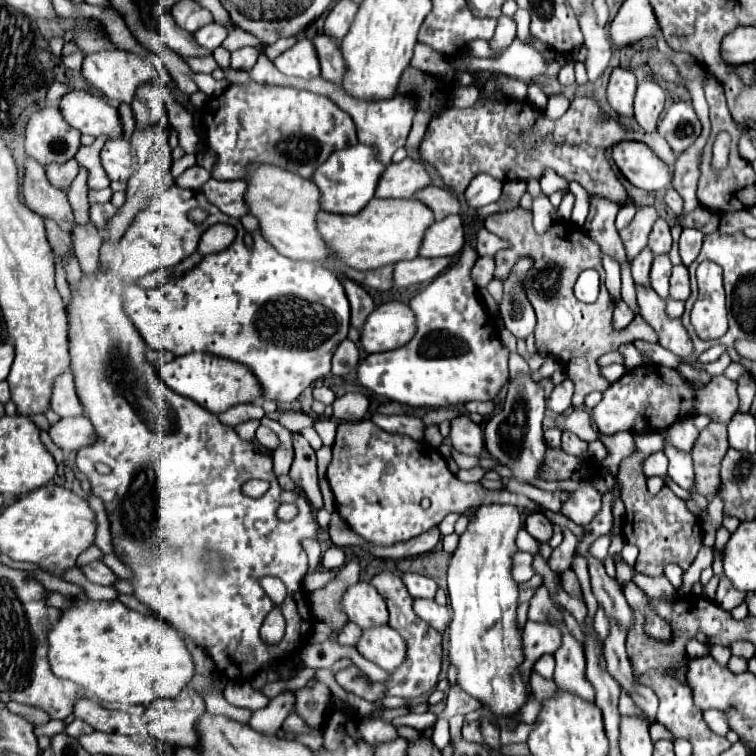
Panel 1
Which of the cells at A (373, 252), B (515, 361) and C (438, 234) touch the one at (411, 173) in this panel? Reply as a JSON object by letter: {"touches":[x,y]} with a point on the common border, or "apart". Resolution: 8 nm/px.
{"A":{"touches":[392,198]},"B":"apart","C":"apart"}

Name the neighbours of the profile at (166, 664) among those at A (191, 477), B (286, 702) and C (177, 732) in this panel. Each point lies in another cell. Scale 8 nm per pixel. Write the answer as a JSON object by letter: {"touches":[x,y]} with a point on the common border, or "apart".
{"A":{"touches":[171,625]},"B":"apart","C":{"touches":[167,697]}}

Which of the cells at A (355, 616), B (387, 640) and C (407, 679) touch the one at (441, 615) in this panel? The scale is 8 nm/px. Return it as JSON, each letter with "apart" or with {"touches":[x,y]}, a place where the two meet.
{"A":"apart","B":"apart","C":{"touches":[424,620]}}

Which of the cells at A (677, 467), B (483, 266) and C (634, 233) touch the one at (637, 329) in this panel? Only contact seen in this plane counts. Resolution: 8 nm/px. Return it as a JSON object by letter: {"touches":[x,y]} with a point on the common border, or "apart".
{"A":"apart","B":{"touches":[494,266]},"C":"apart"}

